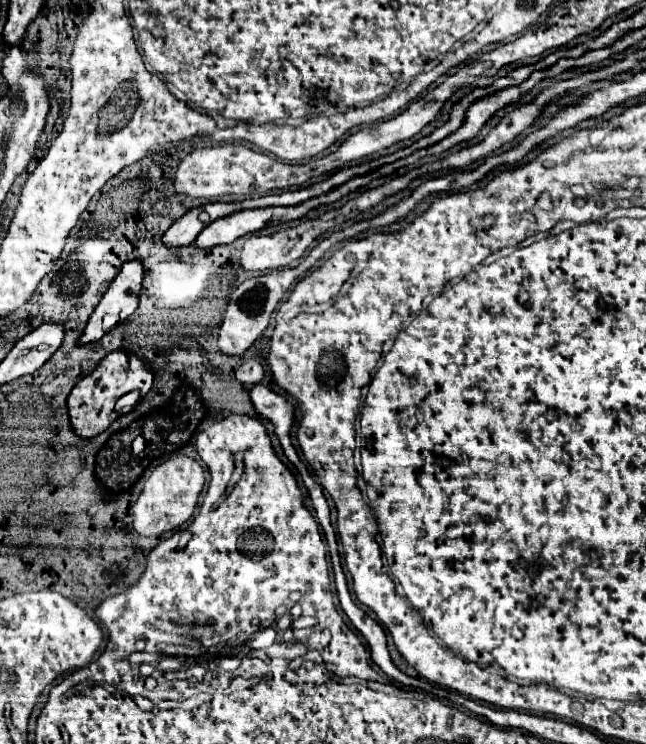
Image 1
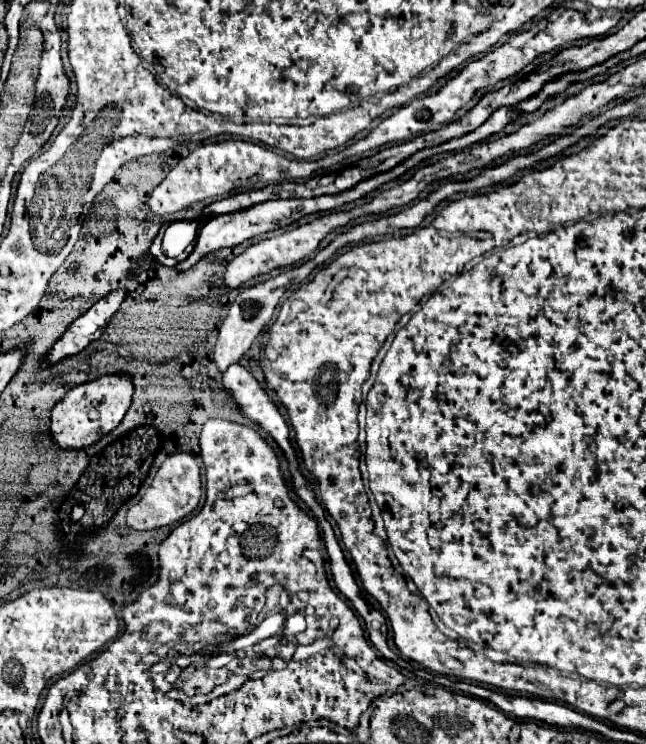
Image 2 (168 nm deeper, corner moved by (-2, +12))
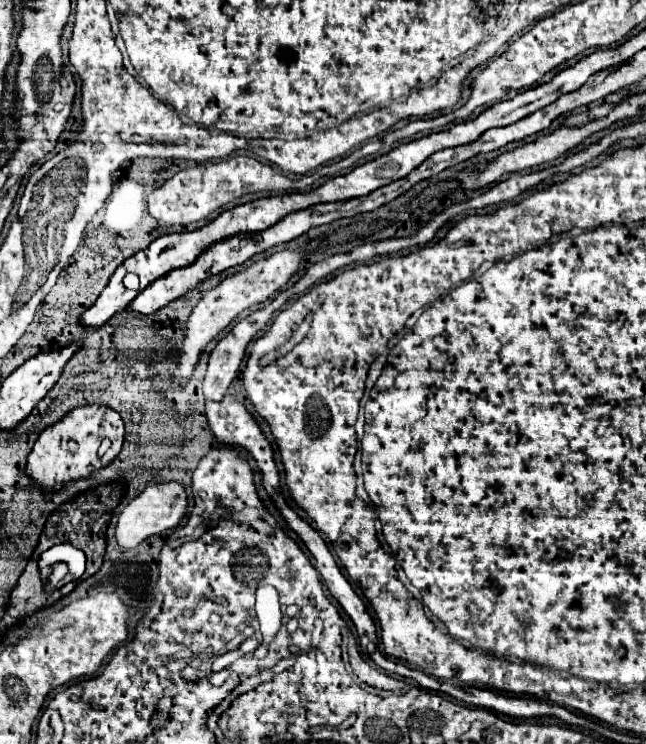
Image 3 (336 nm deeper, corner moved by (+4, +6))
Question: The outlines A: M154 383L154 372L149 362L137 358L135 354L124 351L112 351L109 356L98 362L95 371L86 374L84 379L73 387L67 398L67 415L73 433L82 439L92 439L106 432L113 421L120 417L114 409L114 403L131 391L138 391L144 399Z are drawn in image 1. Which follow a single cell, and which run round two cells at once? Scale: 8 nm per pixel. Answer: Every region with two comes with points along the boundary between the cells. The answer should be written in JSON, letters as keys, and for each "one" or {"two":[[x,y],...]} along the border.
{"A":"one"}

